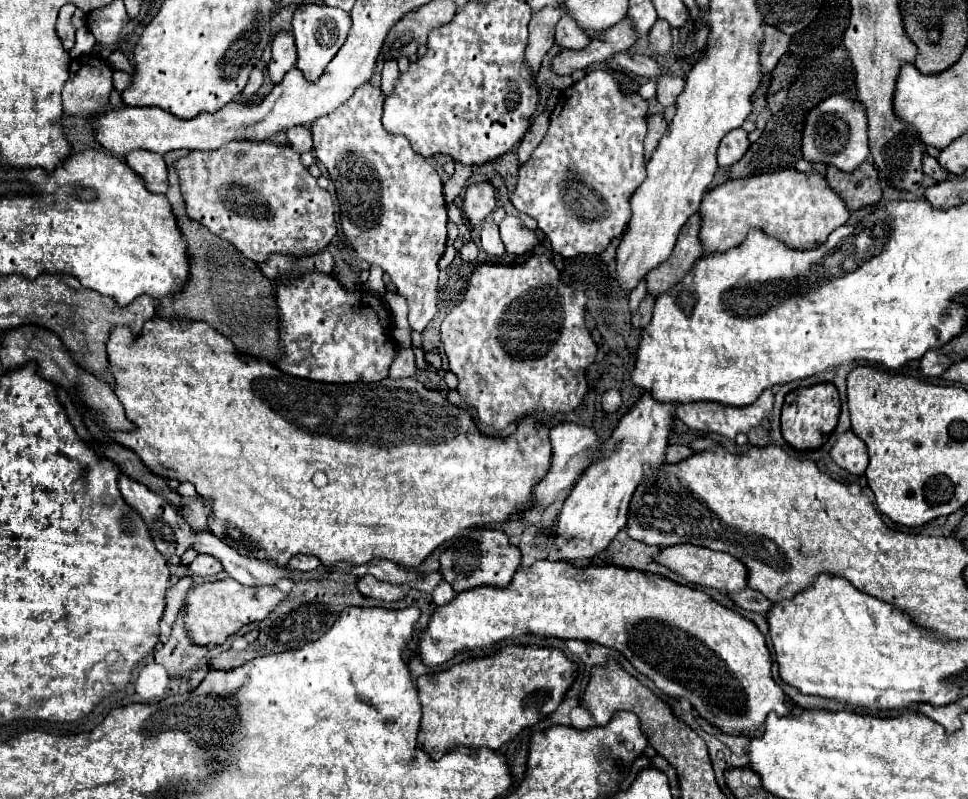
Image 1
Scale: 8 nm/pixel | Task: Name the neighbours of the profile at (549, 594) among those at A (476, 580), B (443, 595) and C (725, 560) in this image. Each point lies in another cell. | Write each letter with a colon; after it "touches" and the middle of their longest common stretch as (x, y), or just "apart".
A: touches (489, 586)
B: touches (447, 602)
C: touches (694, 586)

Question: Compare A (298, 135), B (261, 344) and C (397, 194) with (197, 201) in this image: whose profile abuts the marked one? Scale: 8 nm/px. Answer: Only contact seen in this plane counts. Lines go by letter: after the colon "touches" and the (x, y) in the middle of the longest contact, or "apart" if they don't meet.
A: touches (290, 145)
B: touches (200, 222)
C: touches (335, 205)

